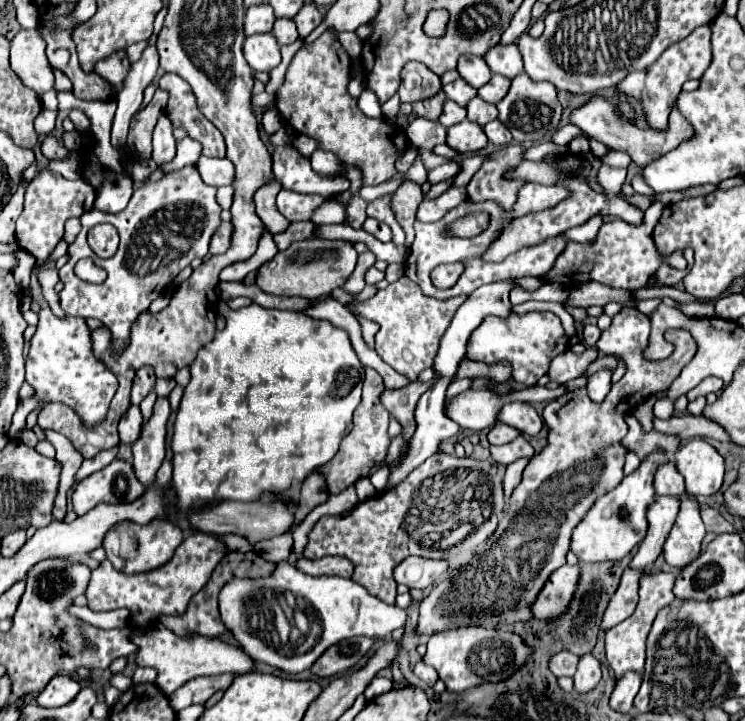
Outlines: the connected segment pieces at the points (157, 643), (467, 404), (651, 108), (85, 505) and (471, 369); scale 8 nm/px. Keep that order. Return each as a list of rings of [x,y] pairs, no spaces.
[[[158,623],[152,629],[144,629],[144,633],[142,631],[134,633],[134,643],[140,647],[136,653],[136,663],[140,667],[154,667],[158,671],[156,685],[166,697],[194,677],[218,675],[218,673],[242,675],[242,673],[252,671],[254,667],[254,661],[240,647],[228,645],[220,639],[210,639],[210,637],[200,637],[200,635],[180,639],[170,629],[166,629],[162,623]]]
[[[468,389],[468,393],[460,393],[448,403],[446,415],[462,429],[482,431],[496,425],[502,405],[514,399],[518,399],[516,393],[500,395],[490,389]]]
[[[697,27],[692,31],[692,35],[688,35],[686,39],[678,41],[676,45],[670,45],[660,59],[650,65],[644,71],[632,71],[626,75],[626,79],[622,83],[616,85],[616,89],[624,95],[630,95],[634,99],[638,99],[642,103],[642,111],[644,111],[644,119],[648,123],[650,129],[656,131],[664,131],[668,129],[668,115],[670,115],[670,107],[676,101],[682,83],[688,79],[700,79],[702,73],[708,69],[712,59],[712,51],[710,51],[710,27]]]
[[[114,459],[110,465],[76,485],[72,503],[74,511],[78,515],[84,515],[98,503],[130,503],[144,491],[144,485],[136,481],[132,463]]]
[[[464,357],[464,361],[460,361],[460,369],[456,371],[456,377],[454,379],[460,379],[460,377],[476,377],[476,381],[482,379],[488,379],[490,377],[490,365],[484,365],[482,361],[468,361]]]

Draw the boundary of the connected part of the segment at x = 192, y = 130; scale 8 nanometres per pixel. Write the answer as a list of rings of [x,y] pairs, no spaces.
[[[166,73],[158,87],[162,87],[170,99],[166,105],[166,115],[174,127],[184,127],[188,135],[202,143],[202,155],[206,157],[224,157],[224,137],[222,133],[200,113],[196,107],[196,97],[186,81],[174,73]]]

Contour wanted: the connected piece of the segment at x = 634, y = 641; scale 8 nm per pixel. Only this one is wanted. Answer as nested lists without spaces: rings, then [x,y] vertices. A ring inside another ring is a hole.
[[[662,571],[646,573],[640,579],[640,601],[636,605],[636,611],[624,623],[618,623],[606,633],[606,659],[610,669],[614,671],[616,681],[620,681],[620,677],[624,677],[624,673],[628,671],[636,671],[636,673],[644,671],[644,651],[646,651],[648,629],[652,627],[656,613],[674,601],[674,593],[672,593],[674,581],[676,581],[674,573],[662,573]]]

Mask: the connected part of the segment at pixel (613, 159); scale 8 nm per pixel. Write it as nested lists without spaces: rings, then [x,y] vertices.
[[[610,151],[608,155],[600,157],[600,161],[606,165],[612,165],[612,167],[618,167],[618,169],[626,169],[630,165],[630,157],[622,151]]]

